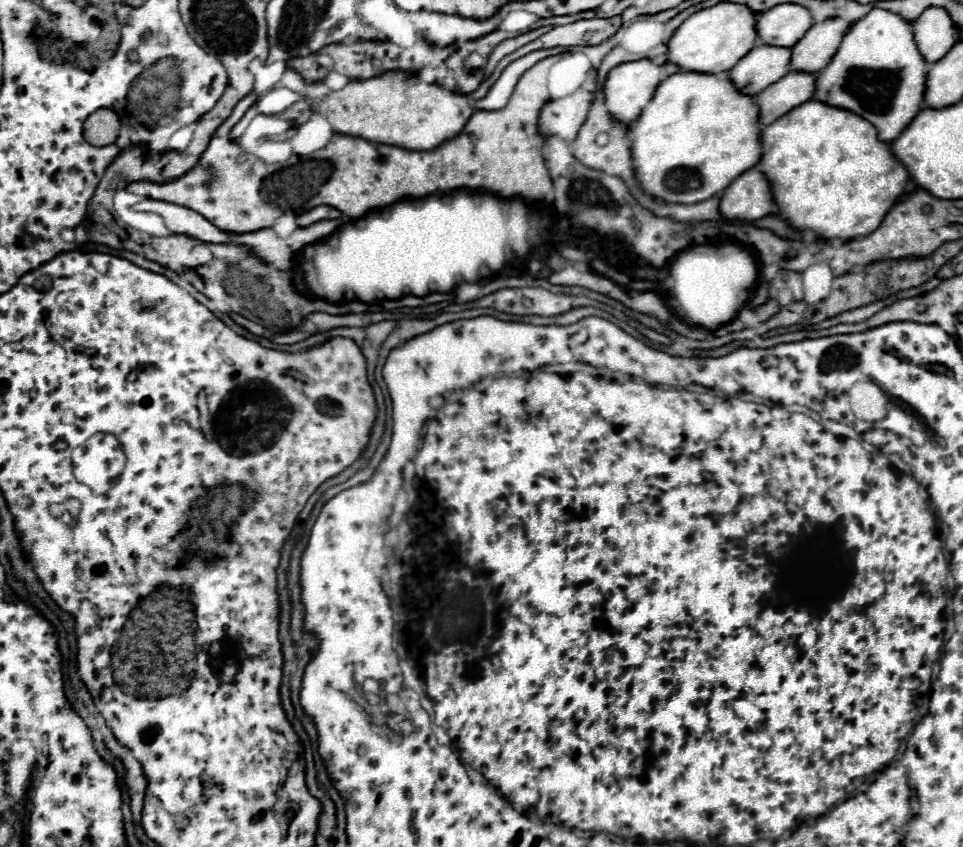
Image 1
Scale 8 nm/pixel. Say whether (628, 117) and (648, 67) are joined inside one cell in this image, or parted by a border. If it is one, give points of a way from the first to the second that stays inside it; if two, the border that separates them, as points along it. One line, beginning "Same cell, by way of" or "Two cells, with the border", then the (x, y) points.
Same cell, by way of (640, 92)

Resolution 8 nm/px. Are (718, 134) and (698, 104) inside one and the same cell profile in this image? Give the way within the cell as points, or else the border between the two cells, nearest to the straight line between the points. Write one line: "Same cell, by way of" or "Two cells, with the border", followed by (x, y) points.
Same cell, by way of (708, 121)

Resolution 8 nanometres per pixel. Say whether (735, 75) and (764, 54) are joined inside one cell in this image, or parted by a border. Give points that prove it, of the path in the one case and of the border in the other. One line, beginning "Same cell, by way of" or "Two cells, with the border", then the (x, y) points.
Same cell, by way of (749, 67)

